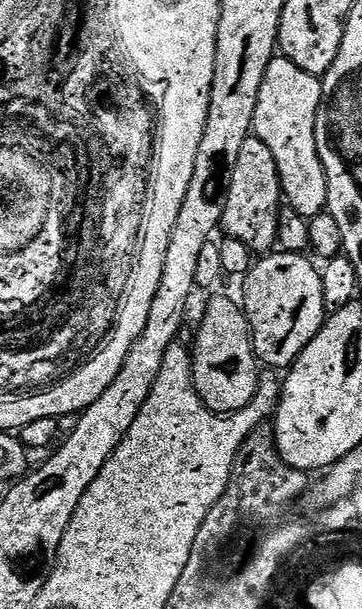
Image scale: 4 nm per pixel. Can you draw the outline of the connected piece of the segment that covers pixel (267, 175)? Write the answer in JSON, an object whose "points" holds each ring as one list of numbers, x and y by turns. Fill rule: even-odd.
{"points":[[249,137,241,145,241,153,237,153,237,165,233,165,231,178,227,181,222,234,228,239,241,241,253,253,270,252,277,243,275,234,280,210,281,188,273,153,269,153,269,147,263,141]]}

